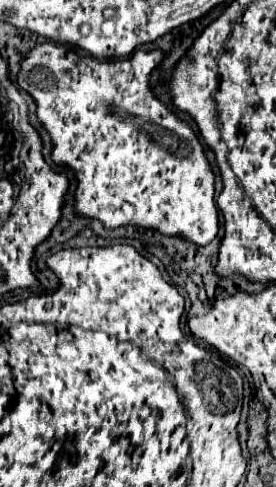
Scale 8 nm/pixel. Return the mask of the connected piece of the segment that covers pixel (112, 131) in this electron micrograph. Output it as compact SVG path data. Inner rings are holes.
M47 41L35 45L21 59L17 83L35 99L37 119L47 129L53 143L53 165L71 169L79 181L73 195L77 217L99 219L105 229L127 225L155 229L167 237L179 237L195 247L205 247L219 233L215 173L191 125L177 117L177 113L153 93L149 77L161 61L163 57L159 51L157 59L147 51L135 51L125 59L95 59L89 55L75 55L71 47Z

